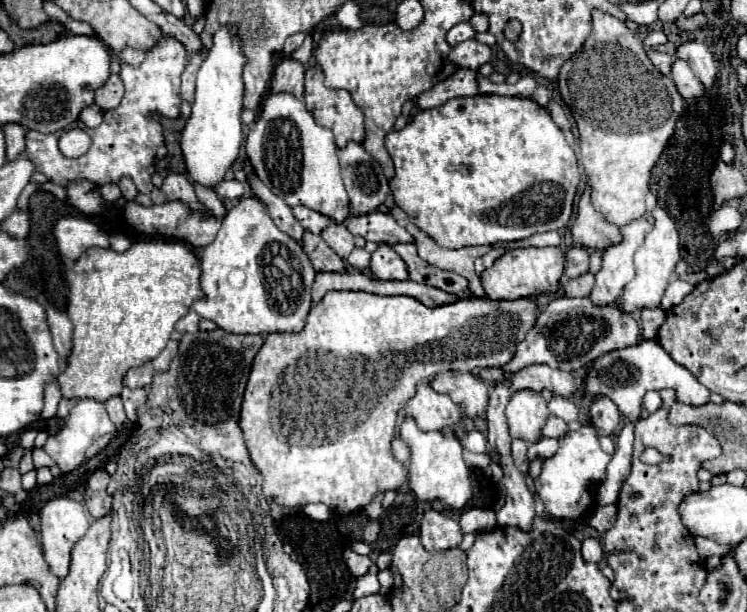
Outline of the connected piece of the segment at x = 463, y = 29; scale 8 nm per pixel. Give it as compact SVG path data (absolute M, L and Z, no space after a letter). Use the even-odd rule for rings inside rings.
M459 23L459 25L455 25L455 27L447 33L447 43L449 43L451 47L455 47L455 45L467 41L467 39L473 39L473 35L475 35L475 31L471 29L469 23Z

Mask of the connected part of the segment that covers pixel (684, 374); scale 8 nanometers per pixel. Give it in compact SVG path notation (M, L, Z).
M657 339L651 341L641 341L639 345L621 349L621 351L613 351L607 353L599 359L593 361L591 371L587 375L587 393L589 395L607 395L617 407L619 411L629 417L631 423L635 423L635 415L639 415L641 411L641 403L643 403L643 395L651 389L659 391L671 387L677 393L677 401L679 403L687 403L687 405L705 405L709 403L709 391L707 387L703 387L685 367L677 365L665 351L663 347L659 347Z

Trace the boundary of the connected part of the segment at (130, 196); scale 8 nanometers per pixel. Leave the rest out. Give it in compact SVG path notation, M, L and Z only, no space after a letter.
M123 177L123 179L119 181L119 187L121 187L121 193L123 193L123 199L135 201L135 197L137 197L137 187L135 187L135 183L131 183L131 179Z

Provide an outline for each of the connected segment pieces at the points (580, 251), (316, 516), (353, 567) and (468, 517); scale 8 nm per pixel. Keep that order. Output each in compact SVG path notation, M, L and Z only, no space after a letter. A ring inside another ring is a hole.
M571 247L567 251L567 263L565 263L565 275L575 277L583 275L583 271L589 269L589 251L585 247Z
M313 503L313 505L305 505L303 507L303 513L313 519L313 521L327 521L329 519L329 507L323 505L323 503Z
M347 549L347 551L343 553L343 559L345 559L345 563L347 563L349 571L351 571L355 577L365 575L365 573L369 571L371 563L373 563L373 561L371 561L367 555L359 555L359 553L351 551L351 549Z
M467 509L463 511L459 523L465 533L491 531L497 527L497 513L491 509Z

